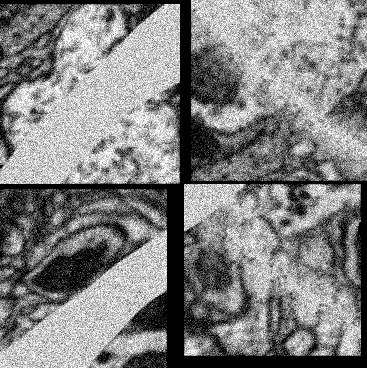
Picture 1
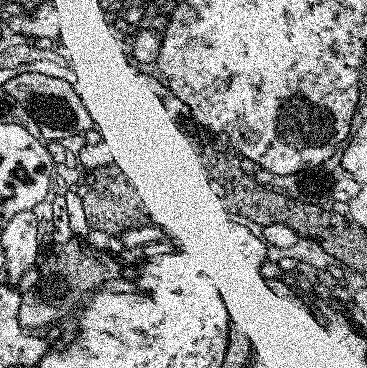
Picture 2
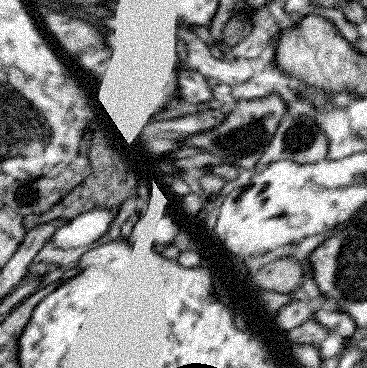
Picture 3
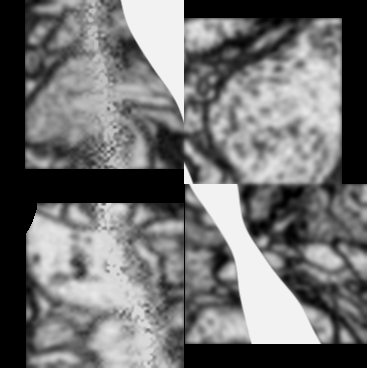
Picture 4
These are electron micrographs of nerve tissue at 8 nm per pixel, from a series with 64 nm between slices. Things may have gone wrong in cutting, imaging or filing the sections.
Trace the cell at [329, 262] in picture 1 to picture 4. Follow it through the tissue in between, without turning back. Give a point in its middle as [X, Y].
[51, 334]

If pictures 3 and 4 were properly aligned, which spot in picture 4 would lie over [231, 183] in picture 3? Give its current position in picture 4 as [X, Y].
[133, 239]

